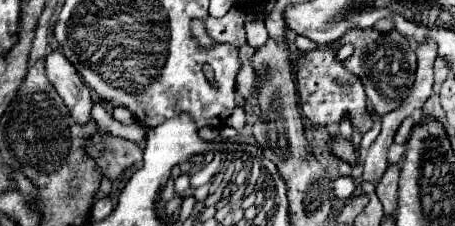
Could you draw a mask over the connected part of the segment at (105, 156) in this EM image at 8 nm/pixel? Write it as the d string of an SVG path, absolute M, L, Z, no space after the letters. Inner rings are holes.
M95 132L95 136L87 140L87 146L85 146L87 154L95 158L99 170L111 180L115 180L125 168L141 162L143 148L145 148L145 142L137 144L131 140L123 140L123 138L99 134L99 132Z

